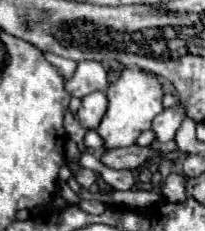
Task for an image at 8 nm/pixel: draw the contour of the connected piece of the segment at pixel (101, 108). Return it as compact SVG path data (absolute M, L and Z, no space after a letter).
M94 92L94 94L88 94L86 98L82 98L82 106L76 114L78 122L88 128L88 130L96 130L98 128L98 122L104 118L106 114L106 106L108 106L108 100L106 100L106 94L104 92Z

